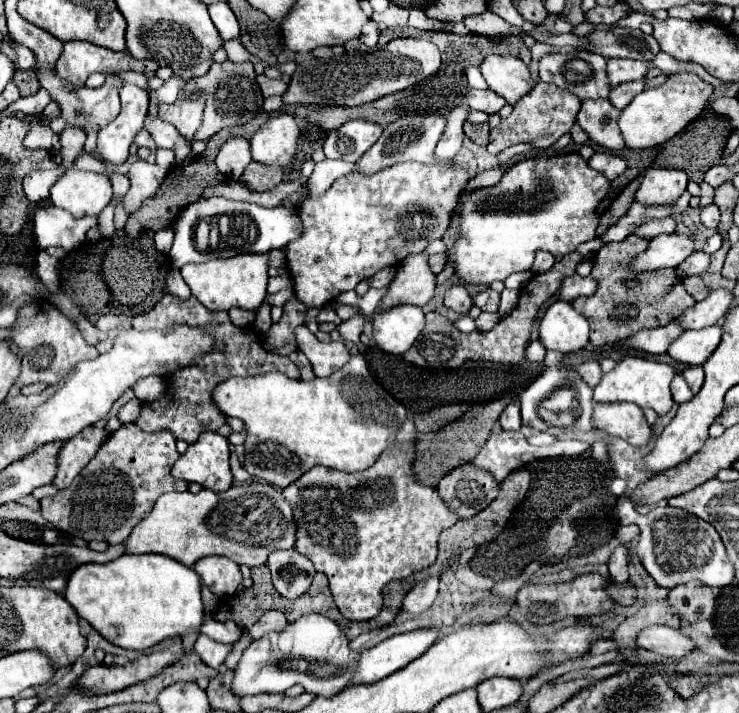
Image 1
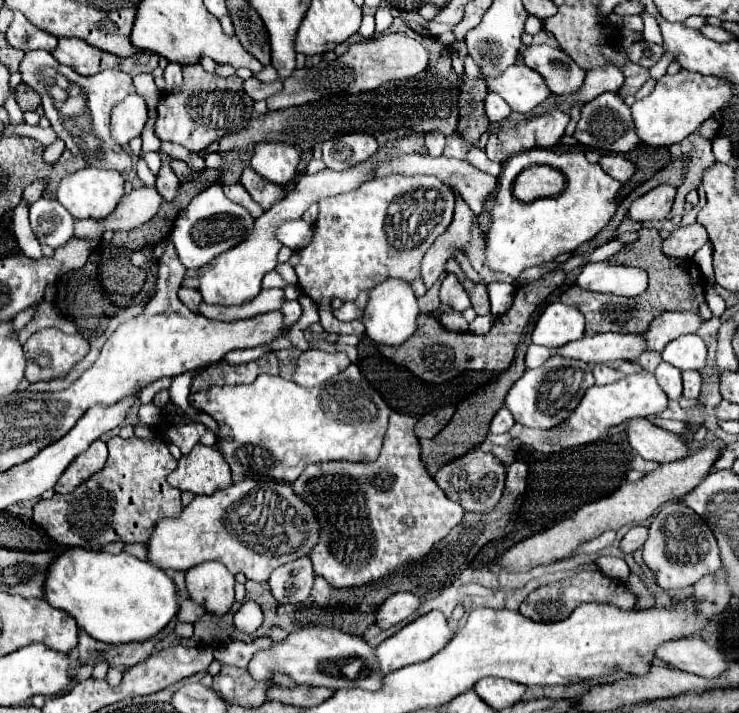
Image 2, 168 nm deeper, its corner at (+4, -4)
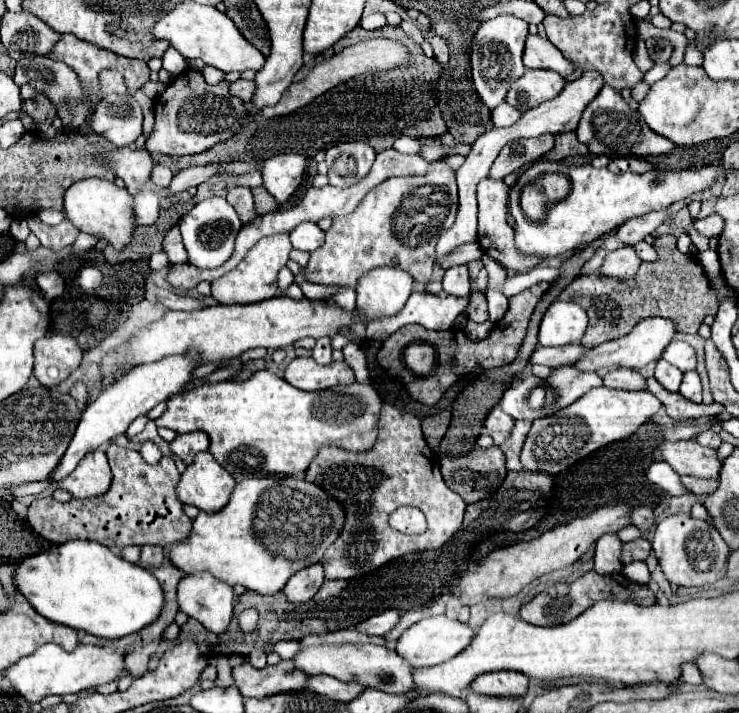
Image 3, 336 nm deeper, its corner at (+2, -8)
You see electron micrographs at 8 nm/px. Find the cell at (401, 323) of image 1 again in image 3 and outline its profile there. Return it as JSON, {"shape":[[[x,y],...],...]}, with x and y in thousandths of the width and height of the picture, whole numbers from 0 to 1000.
{"shape":[[[503,376],[482,396],[484,435],[493,449],[514,449],[539,440],[558,412],[558,387],[541,376]]]}

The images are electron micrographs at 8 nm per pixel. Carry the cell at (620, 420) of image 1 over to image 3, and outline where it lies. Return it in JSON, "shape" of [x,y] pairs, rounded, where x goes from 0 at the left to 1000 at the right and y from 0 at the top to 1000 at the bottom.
{"shape":[[[899,617],[893,626],[893,642],[904,648],[920,668],[928,665],[939,670],[972,670],[977,656],[972,634],[966,628],[947,626],[942,617]]]}

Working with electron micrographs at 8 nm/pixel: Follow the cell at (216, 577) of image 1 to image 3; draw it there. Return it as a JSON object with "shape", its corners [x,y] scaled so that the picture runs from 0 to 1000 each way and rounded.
{"shape":[[[281,802],[254,805],[241,819],[241,850],[279,884],[300,889],[314,867],[317,827]]]}

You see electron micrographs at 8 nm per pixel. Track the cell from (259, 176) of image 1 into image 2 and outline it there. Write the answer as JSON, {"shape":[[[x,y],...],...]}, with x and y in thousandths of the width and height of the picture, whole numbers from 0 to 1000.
{"shape":[[[338,233],[330,236],[325,247],[325,258],[333,264],[333,269],[357,292],[363,295],[368,286],[373,286],[379,278],[384,278],[384,264],[379,258],[371,258],[352,244],[346,244]]]}

